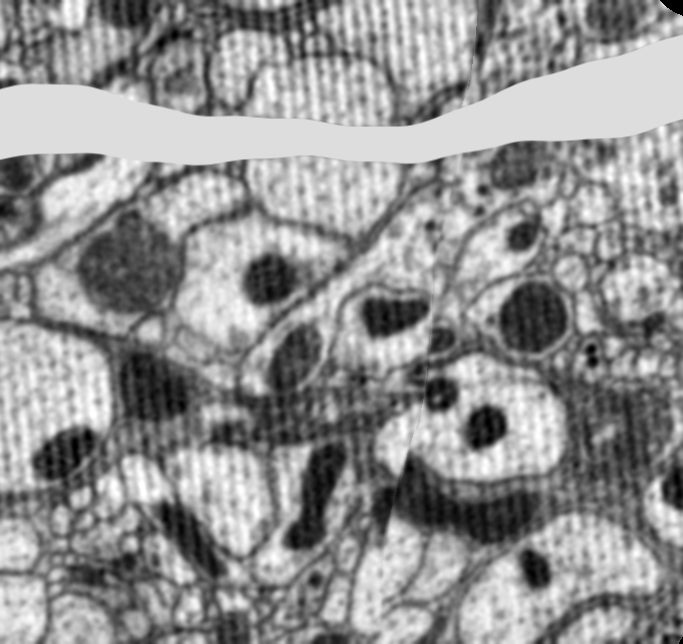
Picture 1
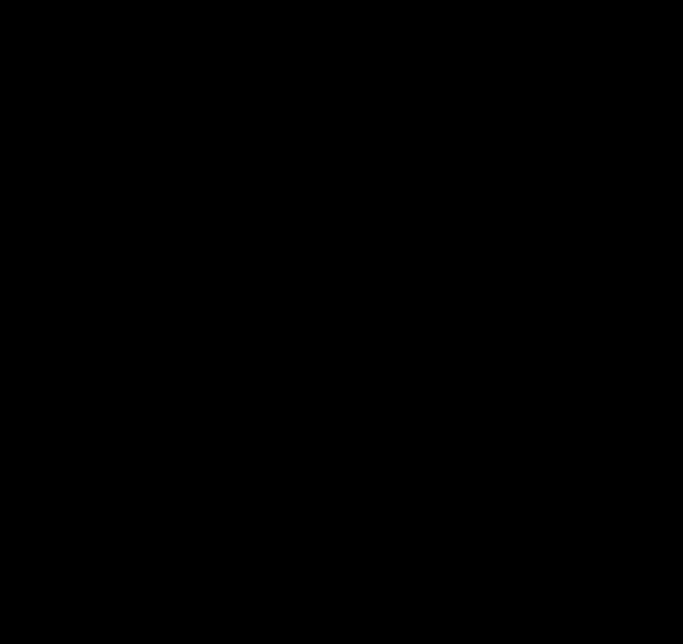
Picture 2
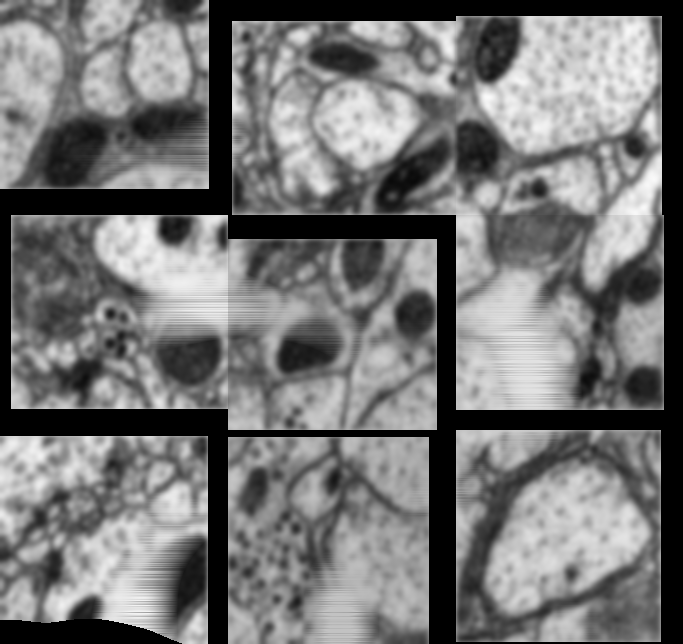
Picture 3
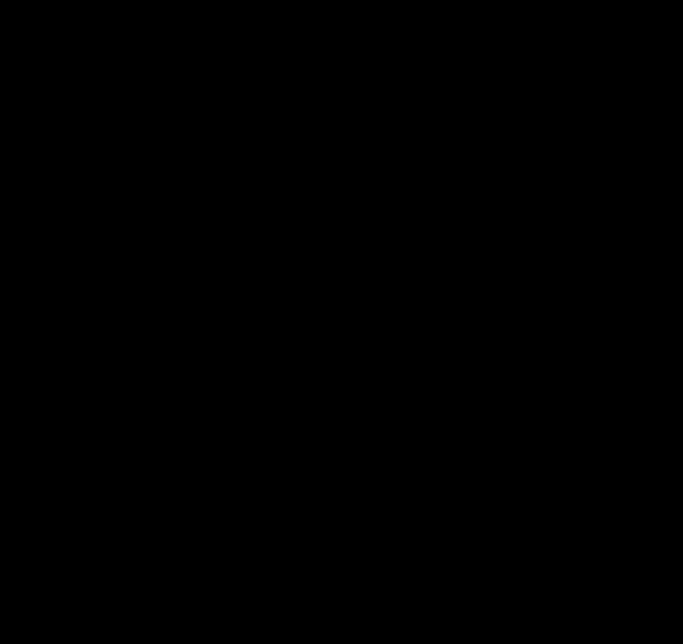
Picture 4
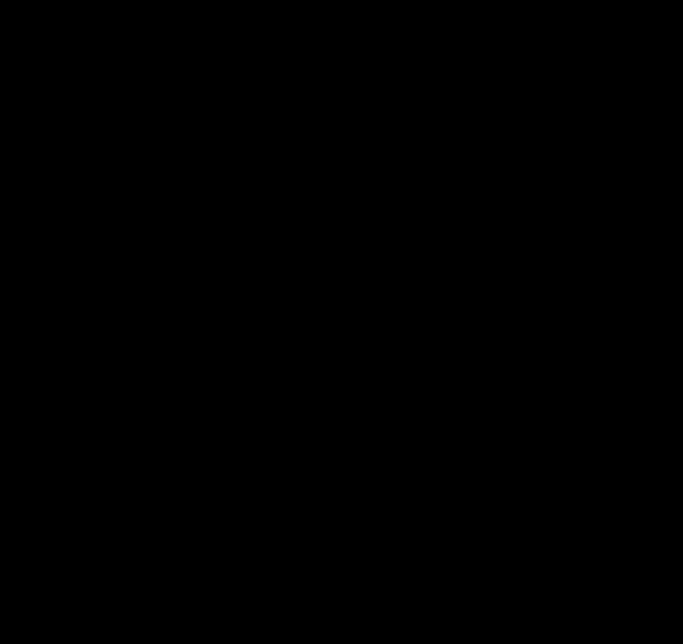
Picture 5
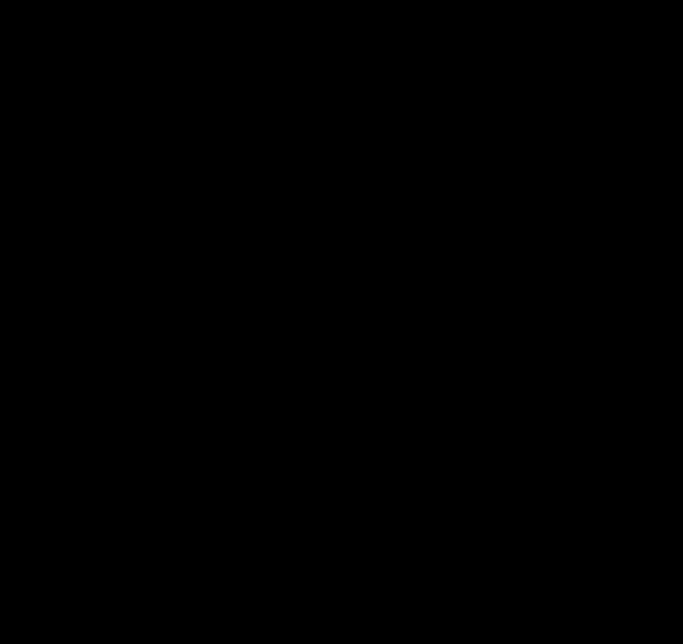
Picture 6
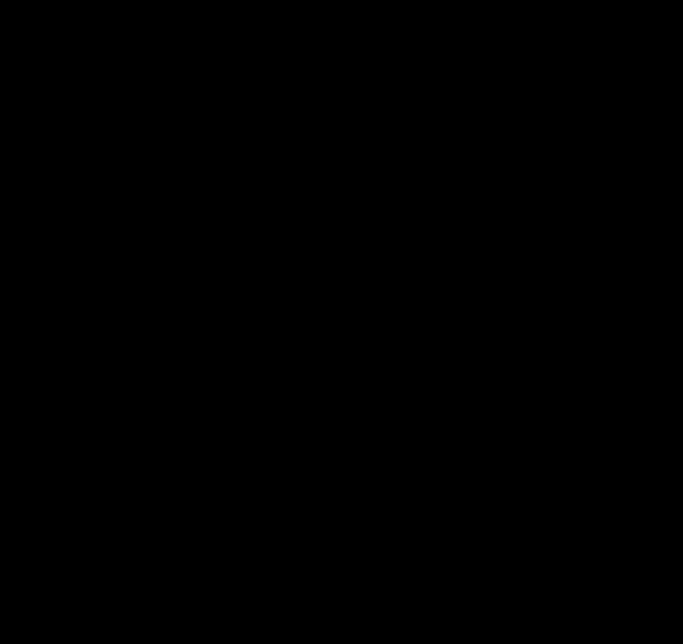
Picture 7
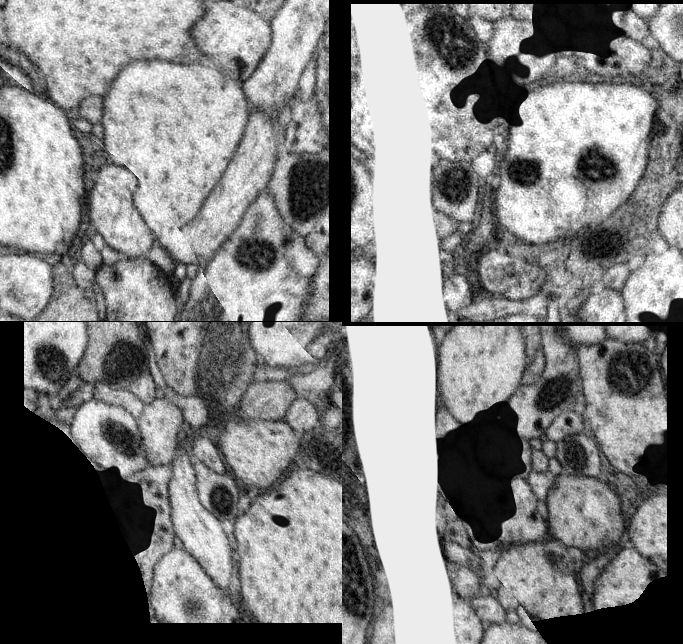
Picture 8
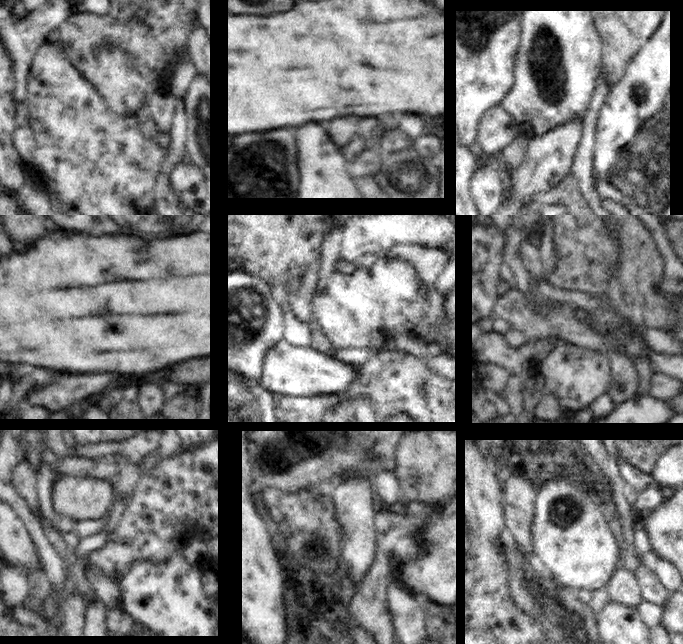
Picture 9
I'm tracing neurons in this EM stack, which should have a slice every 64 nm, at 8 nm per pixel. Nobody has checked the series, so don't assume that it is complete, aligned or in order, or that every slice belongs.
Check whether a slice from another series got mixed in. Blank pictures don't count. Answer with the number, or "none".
9

